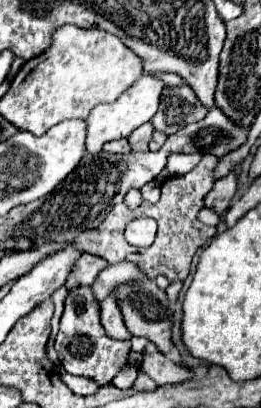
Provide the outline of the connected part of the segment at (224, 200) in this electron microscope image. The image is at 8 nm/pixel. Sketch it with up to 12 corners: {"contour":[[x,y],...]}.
{"contour":[[236,175],[218,179],[206,205],[222,215],[236,193]]}

